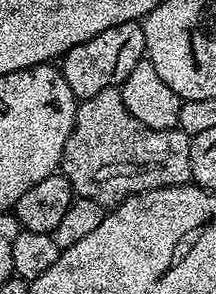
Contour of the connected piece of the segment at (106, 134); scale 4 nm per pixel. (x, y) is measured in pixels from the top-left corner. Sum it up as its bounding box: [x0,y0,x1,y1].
[59,88,191,206]

